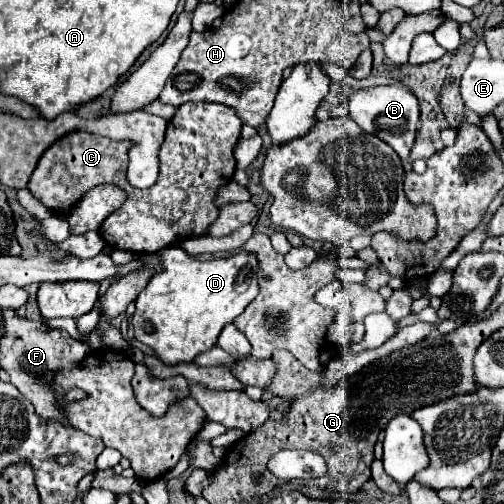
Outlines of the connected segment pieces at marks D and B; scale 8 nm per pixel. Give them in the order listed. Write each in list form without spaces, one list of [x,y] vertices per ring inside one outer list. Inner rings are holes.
[[[168,247],[164,251],[158,251],[158,255],[162,259],[164,273],[152,275],[150,283],[142,289],[142,293],[136,299],[136,313],[132,315],[134,339],[148,345],[164,365],[190,363],[196,355],[212,349],[222,327],[226,323],[232,323],[258,295],[258,261],[250,253],[240,253],[216,261],[196,261],[180,247]]]
[[[386,85],[386,87],[358,89],[346,97],[348,97],[346,103],[350,107],[350,115],[364,133],[372,133],[382,141],[386,141],[400,155],[400,159],[410,157],[416,139],[416,127],[420,121],[420,107],[414,93],[404,89],[402,85]]]

